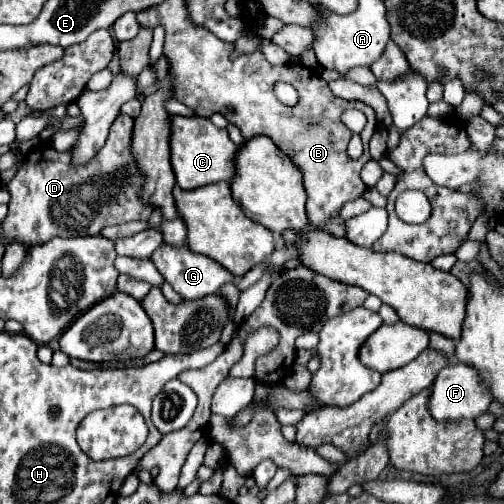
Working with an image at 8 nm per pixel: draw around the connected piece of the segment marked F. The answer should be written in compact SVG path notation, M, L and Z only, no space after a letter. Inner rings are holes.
M454 361L454 365L444 367L430 391L430 401L428 401L428 409L430 415L440 421L440 423L448 423L448 421L474 421L478 415L488 411L488 405L492 403L492 397L488 395L488 391L478 383L478 373L474 367L464 365Z

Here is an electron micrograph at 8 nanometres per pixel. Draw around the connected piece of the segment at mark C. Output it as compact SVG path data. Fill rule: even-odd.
M170 115L170 163L176 175L176 185L182 189L196 189L216 181L230 181L234 175L232 157L236 145L230 141L226 129L212 125L208 117Z

